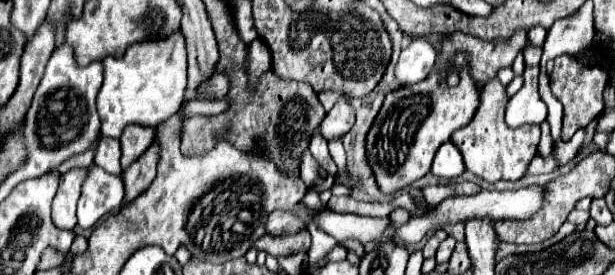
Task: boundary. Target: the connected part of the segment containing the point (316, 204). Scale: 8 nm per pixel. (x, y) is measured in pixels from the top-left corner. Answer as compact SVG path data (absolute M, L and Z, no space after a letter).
M308 190L302 202L312 212L318 212L326 208L326 205L320 200L318 192L314 192L314 190Z

